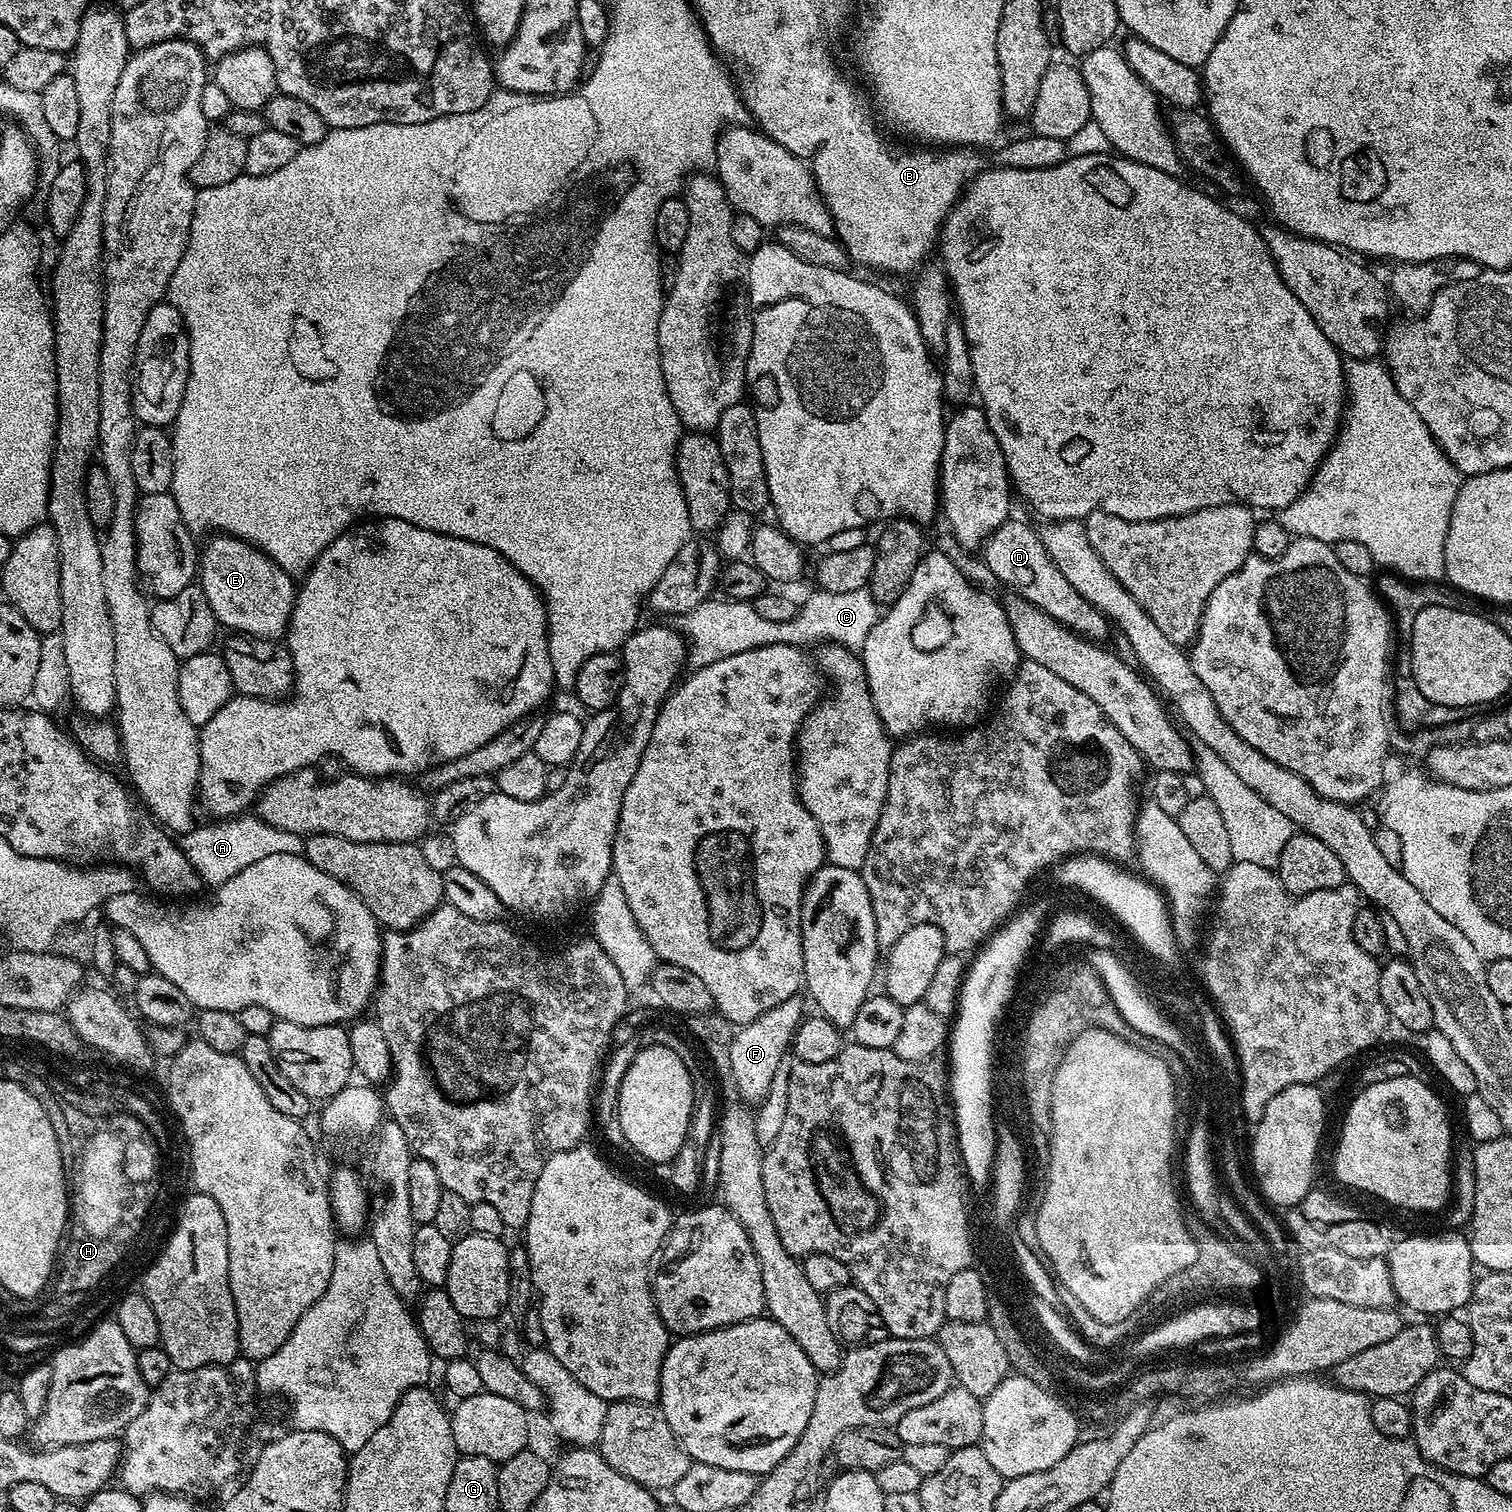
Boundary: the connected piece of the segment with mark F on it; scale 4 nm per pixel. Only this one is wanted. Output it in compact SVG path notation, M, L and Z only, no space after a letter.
M799 995L791 996L785 1002L760 1015L754 1022L741 1025L734 1034L730 1048L730 1079L736 1083L740 1091L739 1099L744 1102L761 1102L770 1090L770 1084L775 1075L782 1071L781 1062L789 1048L797 1026L803 1020L806 1009Z

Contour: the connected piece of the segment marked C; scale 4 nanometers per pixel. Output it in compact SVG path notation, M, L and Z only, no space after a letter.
M867 587L849 590L846 594L830 594L819 590L799 605L798 611L788 621L767 621L751 606L742 600L727 598L709 598L695 606L683 617L683 631L690 645L690 660L693 665L709 664L730 654L742 654L742 650L754 650L758 646L775 644L794 644L806 646L808 642L827 642L841 644L844 648L863 649L866 634L874 627L878 619L878 605Z

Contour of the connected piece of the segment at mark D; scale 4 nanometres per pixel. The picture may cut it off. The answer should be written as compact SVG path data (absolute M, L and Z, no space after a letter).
M1009 518L1004 524L998 526L982 545L984 564L992 571L996 580L1001 580L1009 589L1009 593L1021 596L1026 602L1038 606L1050 618L1057 620L1062 627L1085 640L1104 642L1110 629L1110 621L1103 616L1093 604L1086 602L1070 582L1066 582L1066 574L1054 566L1050 554L1046 554L1041 533L1036 532L1028 524L1020 520Z

